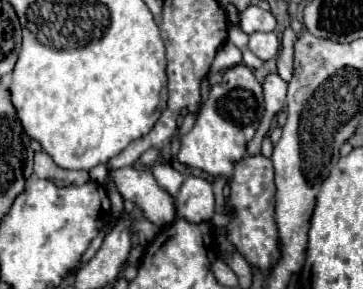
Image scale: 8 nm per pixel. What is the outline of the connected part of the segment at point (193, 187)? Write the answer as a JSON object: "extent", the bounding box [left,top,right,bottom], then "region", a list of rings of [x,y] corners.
{"extent":[177,177,215,223],"region":[[[187,177],[177,193],[177,211],[191,223],[209,221],[215,215],[211,183],[201,177]]]}

